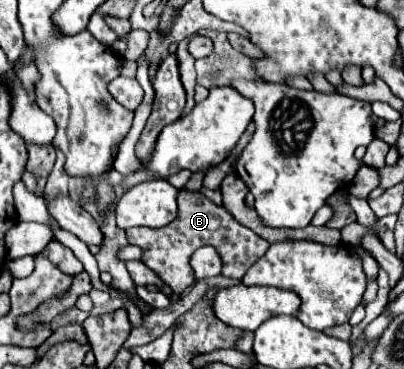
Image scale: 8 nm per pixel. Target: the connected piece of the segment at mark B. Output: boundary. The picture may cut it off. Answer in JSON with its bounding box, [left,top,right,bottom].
[126,191,270,293]

